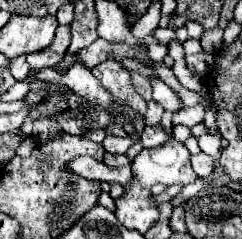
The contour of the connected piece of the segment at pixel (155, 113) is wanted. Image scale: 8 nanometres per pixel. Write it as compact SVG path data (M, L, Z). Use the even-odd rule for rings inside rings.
M149 102L147 114L145 114L145 124L157 126L157 124L161 124L161 116L163 116L163 108L159 108L159 104L155 104L155 102Z

